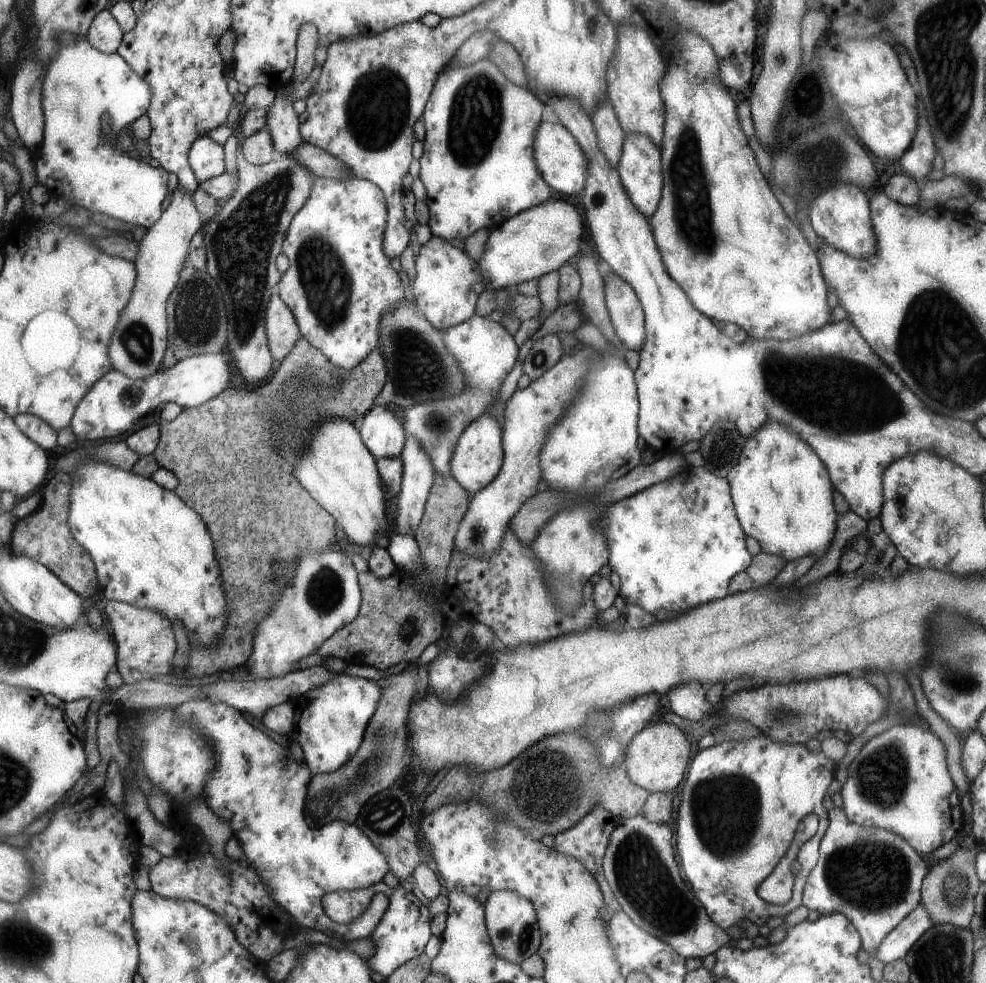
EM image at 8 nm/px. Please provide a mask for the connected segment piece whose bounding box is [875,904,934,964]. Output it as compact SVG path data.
M920 904L906 919L882 940L875 952L875 958L885 964L904 959L914 944L921 939L931 927L932 918Z

